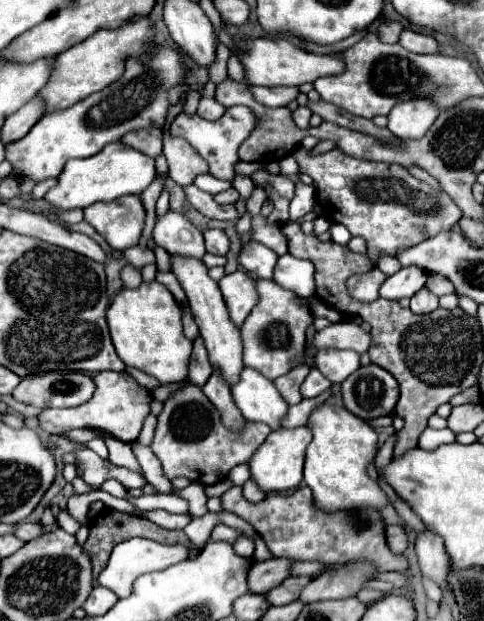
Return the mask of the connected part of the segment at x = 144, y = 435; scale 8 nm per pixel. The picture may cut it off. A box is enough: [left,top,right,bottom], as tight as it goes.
[137,415,157,447]

